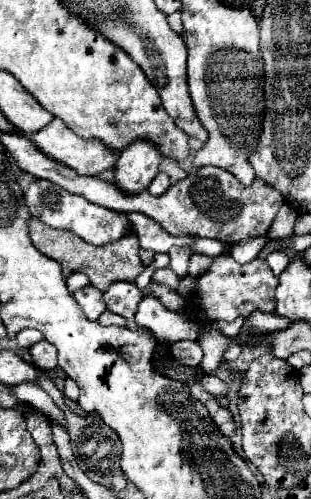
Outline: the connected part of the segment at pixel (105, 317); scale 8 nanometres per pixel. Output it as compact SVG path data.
M102 312L100 314L100 318L98 318L98 322L102 324L102 326L120 326L120 327L127 327L126 320L122 320L121 316L114 316L112 312Z

